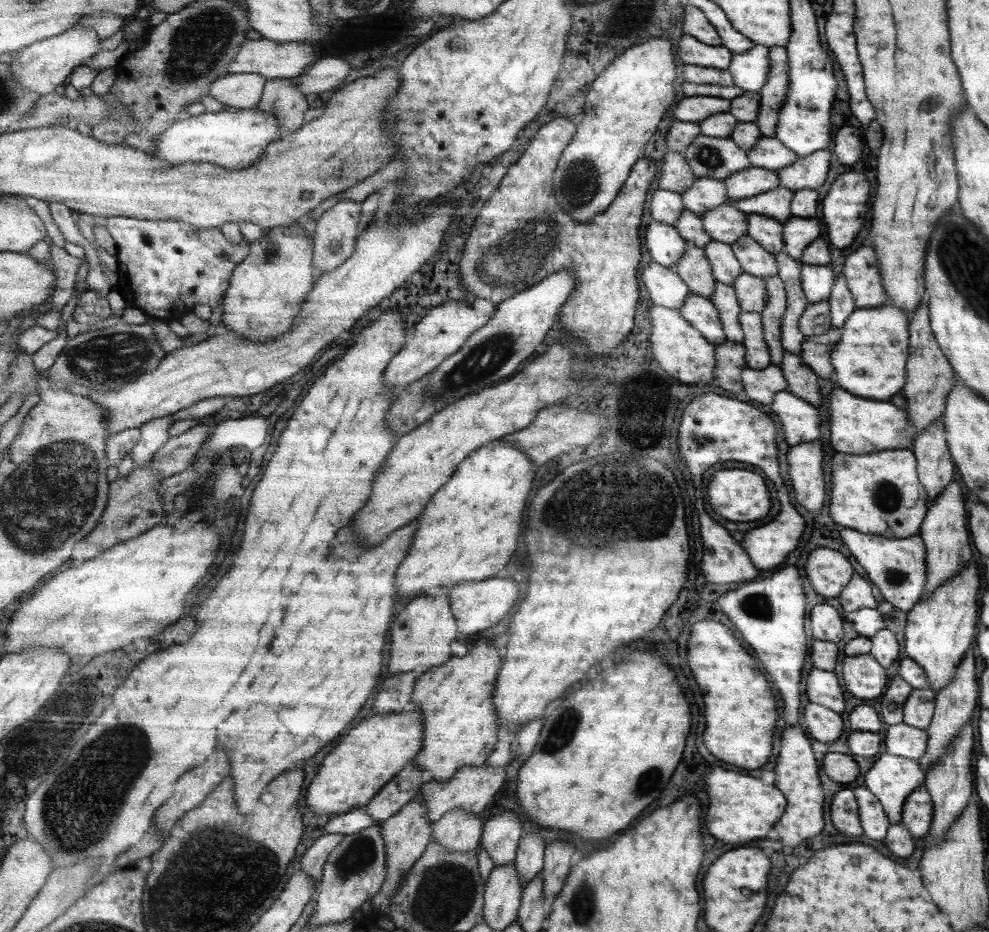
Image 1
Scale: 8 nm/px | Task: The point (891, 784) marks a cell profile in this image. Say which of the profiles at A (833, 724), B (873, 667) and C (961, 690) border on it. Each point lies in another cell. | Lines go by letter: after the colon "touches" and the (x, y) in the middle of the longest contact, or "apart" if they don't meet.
A: apart
B: apart
C: touches (920, 766)

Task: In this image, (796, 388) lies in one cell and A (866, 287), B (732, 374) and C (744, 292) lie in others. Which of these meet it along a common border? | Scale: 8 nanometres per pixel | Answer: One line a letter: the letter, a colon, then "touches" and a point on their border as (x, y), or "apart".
A: apart
B: apart
C: apart

